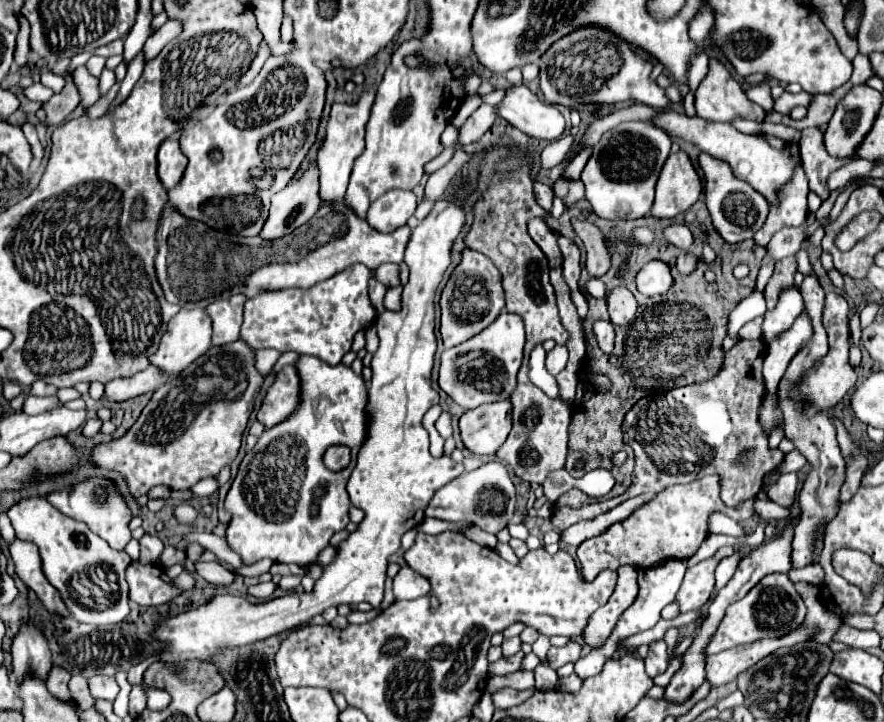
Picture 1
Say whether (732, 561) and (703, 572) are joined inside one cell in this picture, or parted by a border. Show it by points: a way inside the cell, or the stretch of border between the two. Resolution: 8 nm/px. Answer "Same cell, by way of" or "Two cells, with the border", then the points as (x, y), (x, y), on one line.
Two cells, with the border (715, 592), (714, 573), (716, 567), (719, 565), (719, 562), (721, 562), (723, 558), (726, 558)

